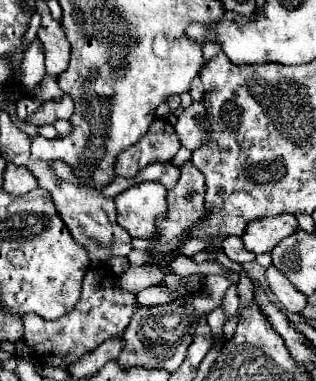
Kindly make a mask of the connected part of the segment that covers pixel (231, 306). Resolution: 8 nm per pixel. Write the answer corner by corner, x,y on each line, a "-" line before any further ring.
233,285
233,287
229,287
229,299
227,299
227,303
223,305
225,307
225,313
227,313
227,319
231,319
235,313
237,313
237,303
239,299
237,299
237,287

